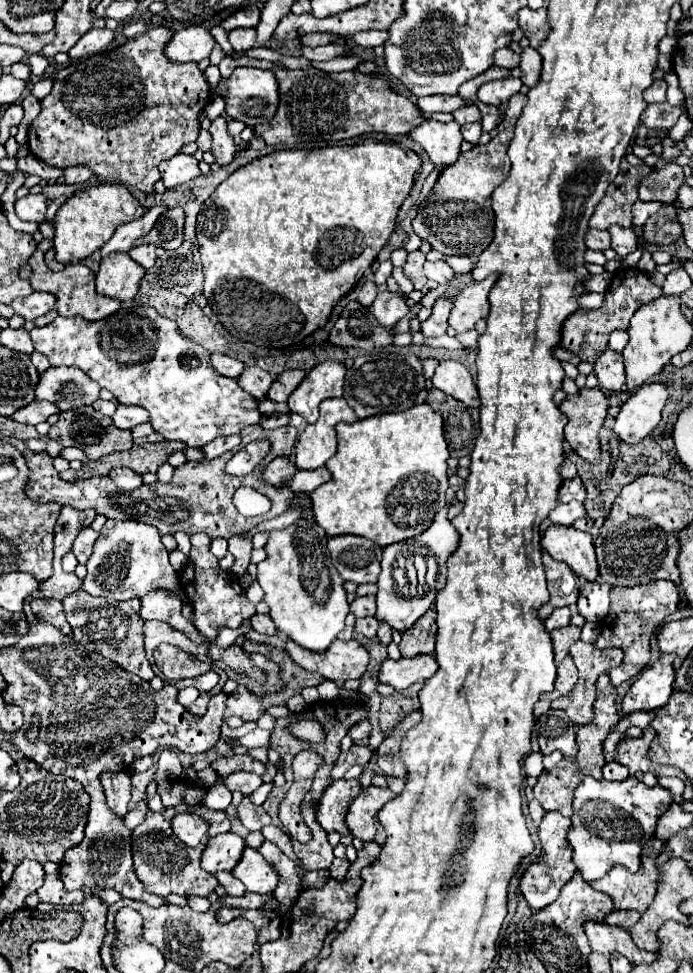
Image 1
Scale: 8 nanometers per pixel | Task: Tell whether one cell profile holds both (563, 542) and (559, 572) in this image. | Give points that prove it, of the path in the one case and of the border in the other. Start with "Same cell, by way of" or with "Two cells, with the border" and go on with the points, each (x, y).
Two cells, with the border (543, 552), (549, 553), (550, 557), (553, 557), (556, 561), (567, 563), (581, 580)

